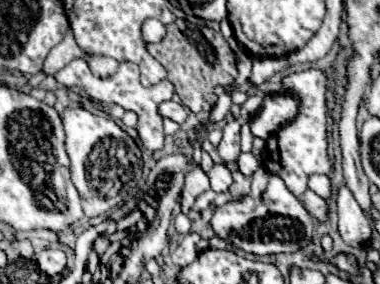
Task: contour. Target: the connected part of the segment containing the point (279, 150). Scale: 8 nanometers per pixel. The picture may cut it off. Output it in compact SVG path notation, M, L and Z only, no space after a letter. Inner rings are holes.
M303 70L303 72L283 78L283 86L299 98L299 112L293 122L285 124L279 132L275 132L267 140L267 152L263 156L263 162L271 174L277 174L283 178L283 182L289 186L289 190L307 206L309 214L313 214L317 220L325 220L325 216L327 216L325 200L317 198L317 194L307 188L309 174L325 174L325 172L331 172L331 168L333 168L333 164L329 162L329 156L327 156L325 76L319 70Z

